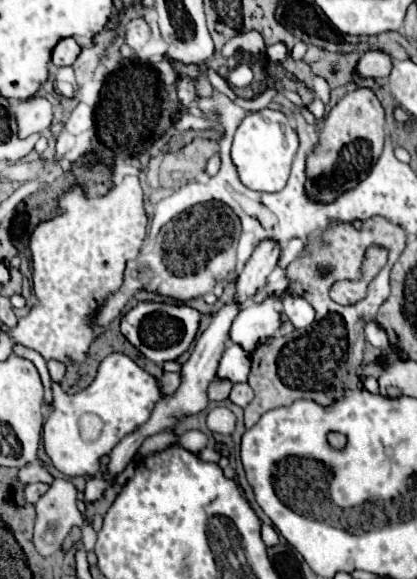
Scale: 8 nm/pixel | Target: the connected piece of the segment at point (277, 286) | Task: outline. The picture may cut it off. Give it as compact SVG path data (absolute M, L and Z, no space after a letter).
M279 275L279 277L271 277L271 279L267 281L267 285L265 285L253 299L255 299L255 301L263 301L269 293L277 293L277 295L281 295L285 289L287 289L287 279L285 279L283 275Z

